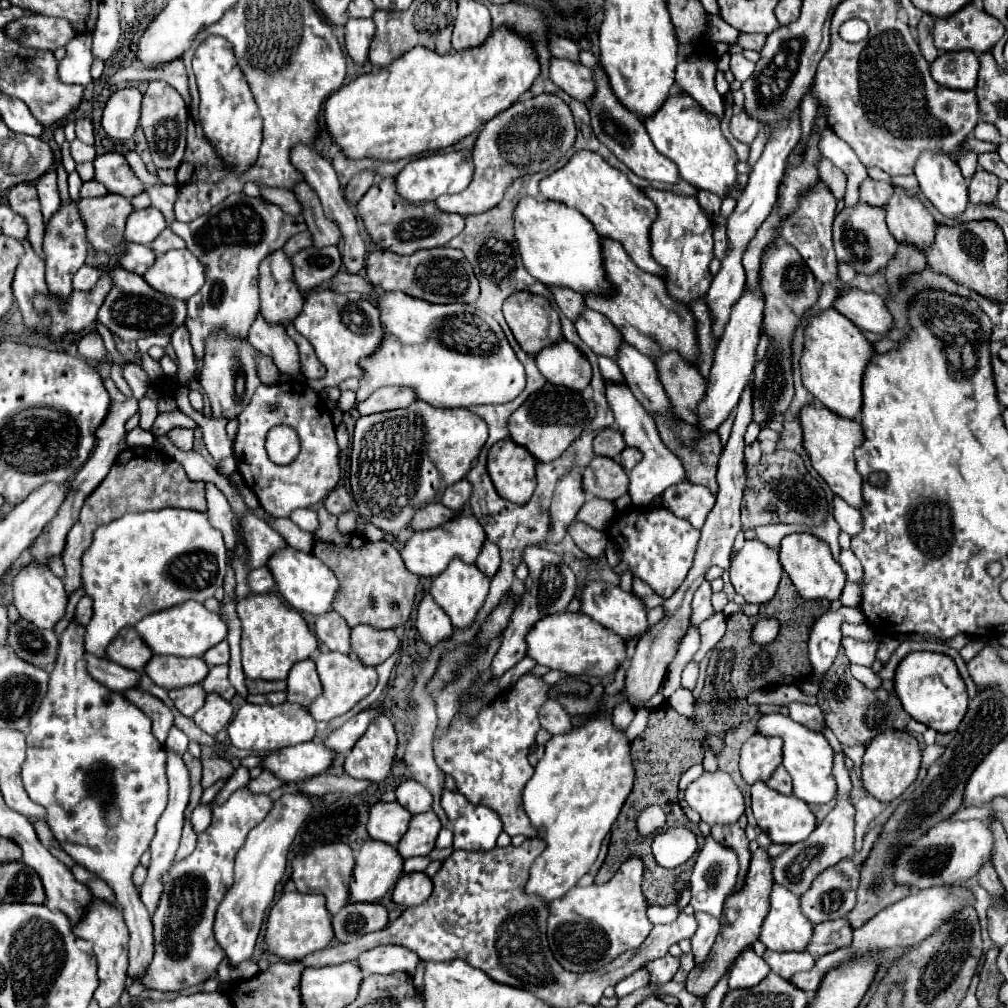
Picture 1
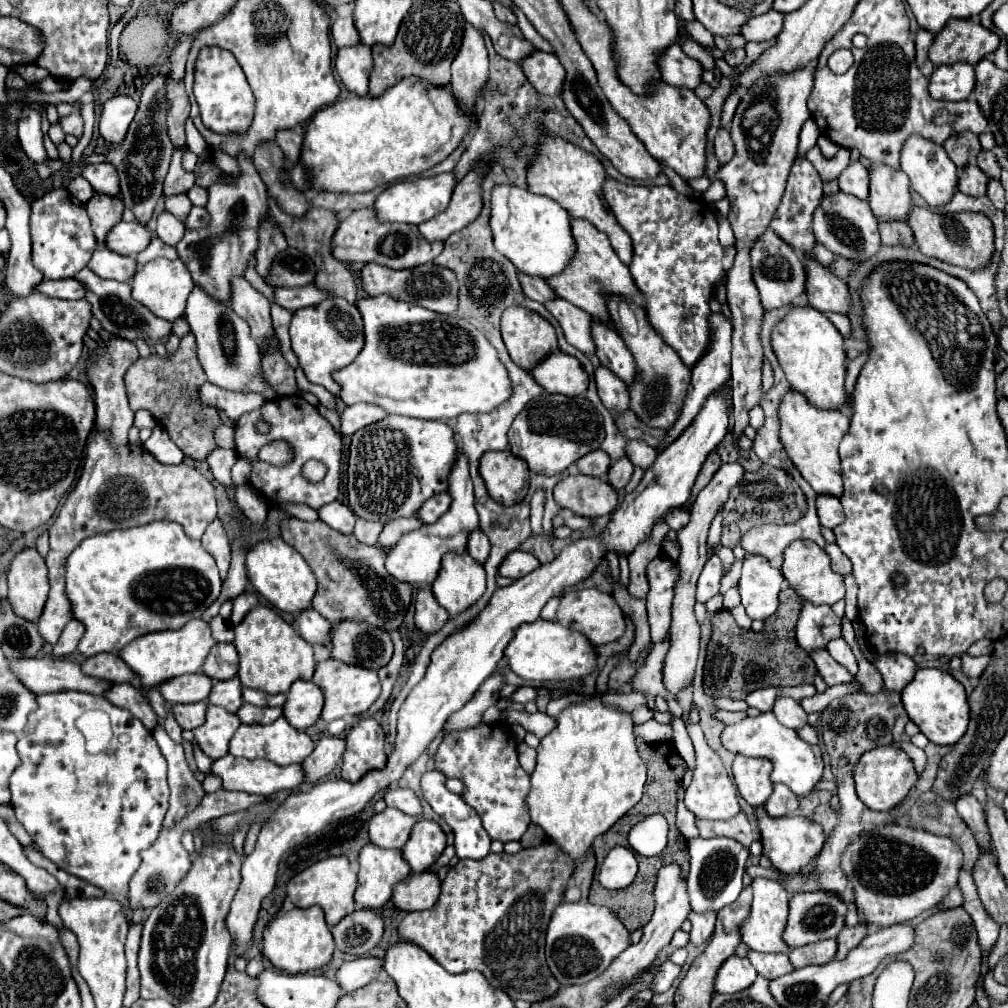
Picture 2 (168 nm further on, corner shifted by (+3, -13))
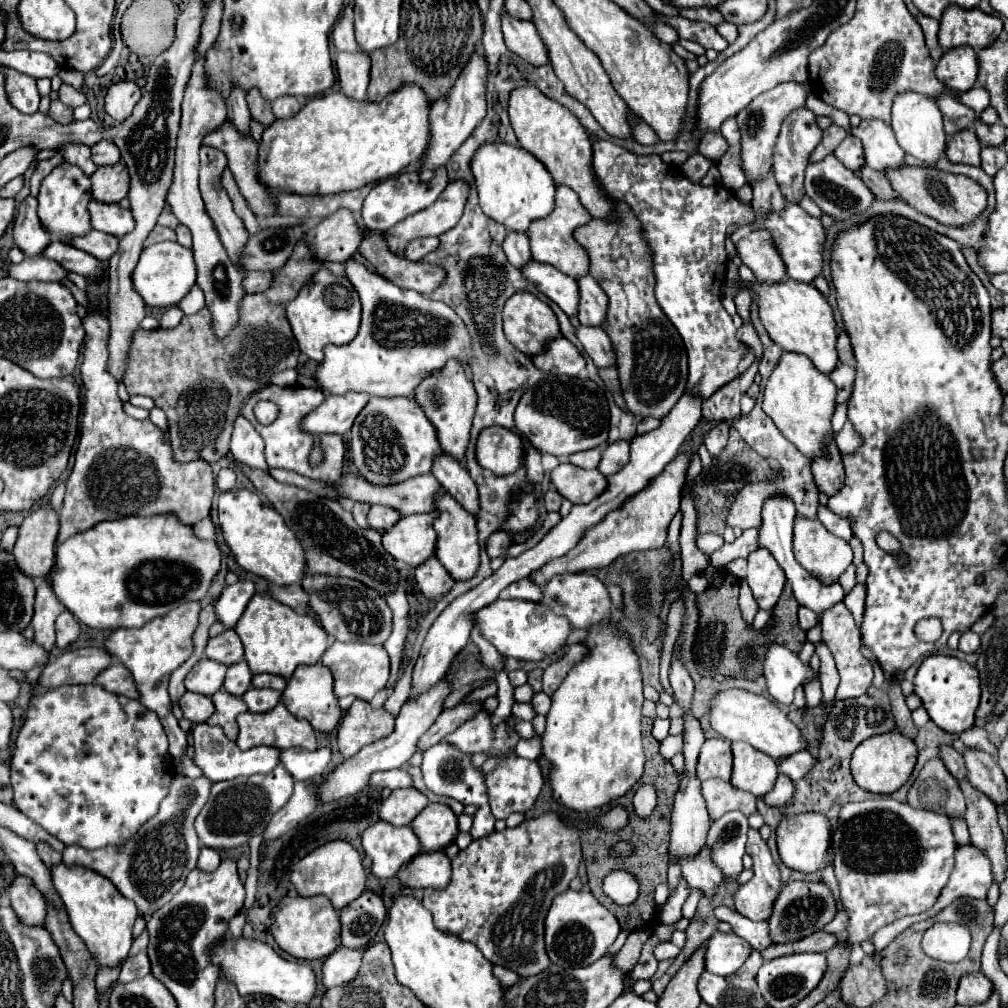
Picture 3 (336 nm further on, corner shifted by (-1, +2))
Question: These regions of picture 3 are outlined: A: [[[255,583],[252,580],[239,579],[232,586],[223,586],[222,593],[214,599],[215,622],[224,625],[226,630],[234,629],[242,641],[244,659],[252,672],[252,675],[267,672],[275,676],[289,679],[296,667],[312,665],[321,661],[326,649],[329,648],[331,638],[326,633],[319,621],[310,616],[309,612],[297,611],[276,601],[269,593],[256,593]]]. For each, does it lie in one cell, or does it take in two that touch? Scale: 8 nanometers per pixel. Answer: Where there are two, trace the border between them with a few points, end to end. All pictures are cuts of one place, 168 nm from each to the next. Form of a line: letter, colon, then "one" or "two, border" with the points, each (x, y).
A: two, border (255, 592), (247, 602), (233, 628)

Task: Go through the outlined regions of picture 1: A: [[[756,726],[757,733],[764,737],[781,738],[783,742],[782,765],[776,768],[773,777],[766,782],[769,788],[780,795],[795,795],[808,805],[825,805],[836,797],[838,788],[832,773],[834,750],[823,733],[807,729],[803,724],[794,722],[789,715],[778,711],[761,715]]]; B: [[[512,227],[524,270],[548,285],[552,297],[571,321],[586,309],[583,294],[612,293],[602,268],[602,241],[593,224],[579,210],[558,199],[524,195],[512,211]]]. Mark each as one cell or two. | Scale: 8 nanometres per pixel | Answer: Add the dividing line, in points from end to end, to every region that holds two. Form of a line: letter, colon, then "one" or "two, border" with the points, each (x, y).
A: two, border (782, 764), (791, 778), (793, 794)
B: two, border (548, 286), (557, 283), (569, 286), (582, 294)

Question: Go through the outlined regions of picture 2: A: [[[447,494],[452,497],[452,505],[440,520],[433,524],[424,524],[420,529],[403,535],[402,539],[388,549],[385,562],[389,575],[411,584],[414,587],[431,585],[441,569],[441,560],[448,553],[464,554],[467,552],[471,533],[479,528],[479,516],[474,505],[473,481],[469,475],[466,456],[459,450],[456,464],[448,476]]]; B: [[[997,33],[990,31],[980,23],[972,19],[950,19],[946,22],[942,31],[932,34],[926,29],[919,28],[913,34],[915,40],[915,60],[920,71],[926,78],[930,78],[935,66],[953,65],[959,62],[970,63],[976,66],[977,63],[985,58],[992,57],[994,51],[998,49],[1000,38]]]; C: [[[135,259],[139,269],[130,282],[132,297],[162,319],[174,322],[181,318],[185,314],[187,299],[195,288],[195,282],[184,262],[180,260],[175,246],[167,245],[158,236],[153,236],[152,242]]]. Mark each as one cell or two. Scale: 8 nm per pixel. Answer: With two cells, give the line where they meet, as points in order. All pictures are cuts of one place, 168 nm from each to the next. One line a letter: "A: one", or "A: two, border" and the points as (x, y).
A: one
B: two, border (935, 34), (928, 49), (929, 60), (934, 66)
C: two, border (178, 258), (157, 257), (139, 266)

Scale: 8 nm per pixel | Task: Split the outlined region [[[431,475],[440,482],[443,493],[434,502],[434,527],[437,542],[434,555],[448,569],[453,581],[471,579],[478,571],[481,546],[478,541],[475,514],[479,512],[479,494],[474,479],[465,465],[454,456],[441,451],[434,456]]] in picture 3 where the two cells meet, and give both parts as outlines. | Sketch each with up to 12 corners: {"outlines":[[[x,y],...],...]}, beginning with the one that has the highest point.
{"outlines":[[[441,451],[431,475],[468,512],[479,512],[479,494],[465,465]],[[436,498],[434,555],[453,581],[471,579],[481,554],[475,515]]]}

